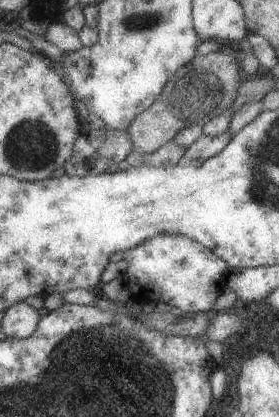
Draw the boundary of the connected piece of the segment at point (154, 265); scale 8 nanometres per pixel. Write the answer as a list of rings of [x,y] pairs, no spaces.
[[[158,234],[143,240],[133,249],[123,251],[123,259],[127,266],[121,277],[133,299],[140,304],[164,302],[182,312],[212,313],[216,296],[226,288],[229,266],[190,237]]]

